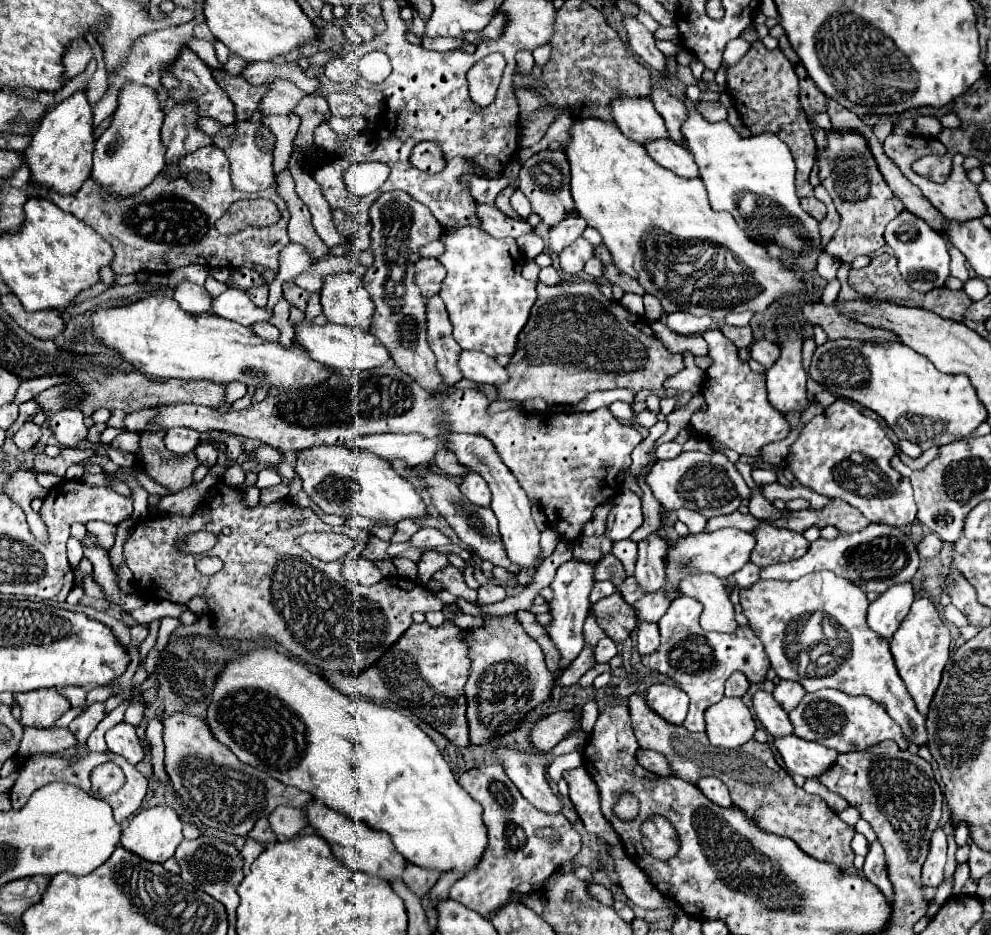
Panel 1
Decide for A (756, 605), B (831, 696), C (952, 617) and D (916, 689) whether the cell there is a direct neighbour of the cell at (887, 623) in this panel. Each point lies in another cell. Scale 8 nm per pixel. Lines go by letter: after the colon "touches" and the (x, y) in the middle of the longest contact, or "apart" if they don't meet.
A: touches (872, 628)
B: apart
C: apart
D: touches (904, 618)

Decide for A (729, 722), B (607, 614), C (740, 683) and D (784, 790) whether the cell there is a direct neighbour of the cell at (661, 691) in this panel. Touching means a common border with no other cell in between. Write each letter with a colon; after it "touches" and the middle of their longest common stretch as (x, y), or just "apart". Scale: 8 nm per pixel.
A: apart
B: apart
C: apart
D: touches (659, 715)

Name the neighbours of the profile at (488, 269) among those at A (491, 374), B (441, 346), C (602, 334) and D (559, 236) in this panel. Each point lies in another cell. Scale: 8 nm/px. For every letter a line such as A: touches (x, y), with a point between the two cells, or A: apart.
A: touches (480, 351)
B: touches (449, 322)
C: touches (527, 319)
D: apart

